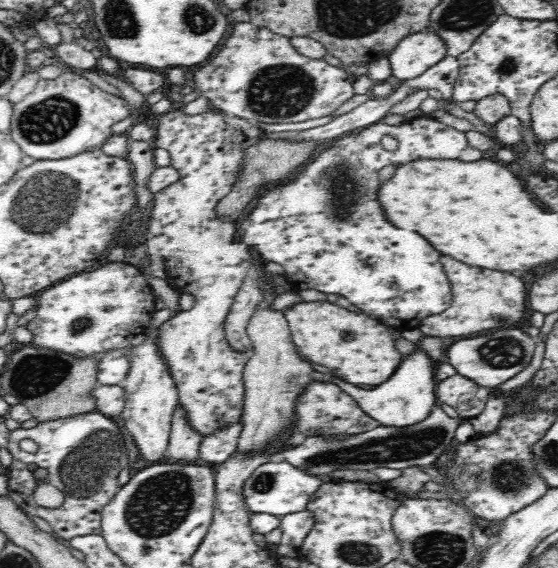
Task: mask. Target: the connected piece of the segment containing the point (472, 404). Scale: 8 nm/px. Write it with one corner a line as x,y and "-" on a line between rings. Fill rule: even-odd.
461,374
447,380
437,381
436,397
438,405
451,405
461,419
473,419
483,412
490,389
479,386
475,381

